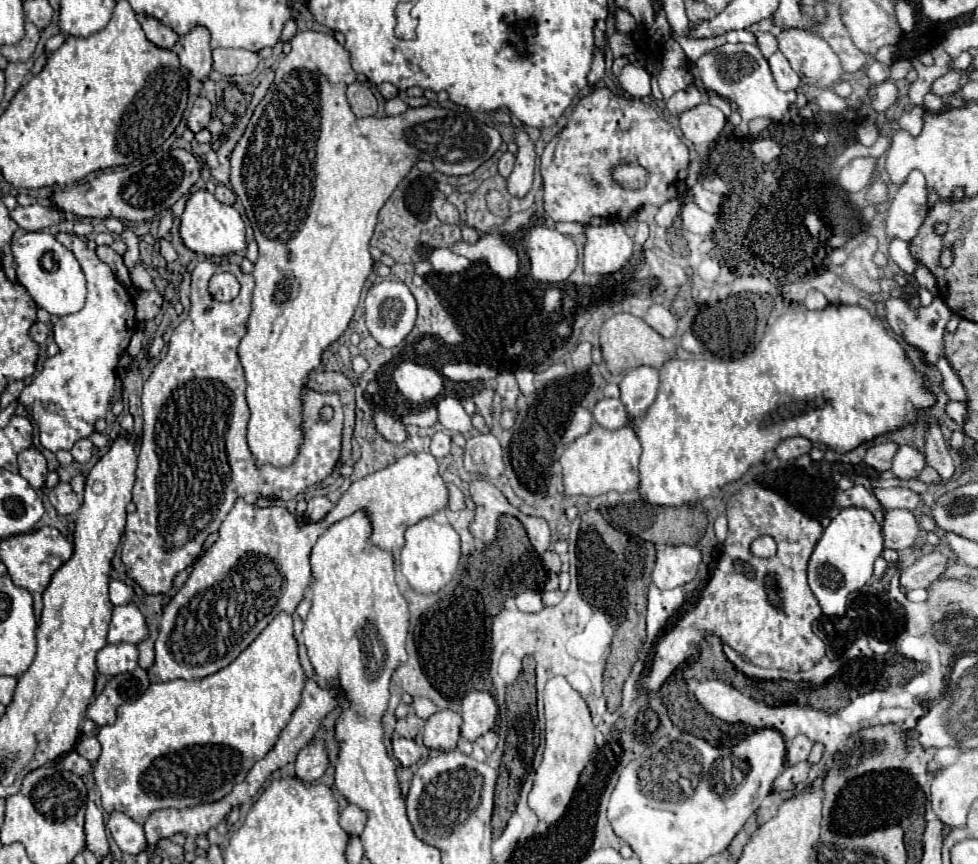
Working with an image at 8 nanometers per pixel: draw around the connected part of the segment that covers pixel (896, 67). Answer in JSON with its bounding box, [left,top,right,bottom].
[890,61,912,81]

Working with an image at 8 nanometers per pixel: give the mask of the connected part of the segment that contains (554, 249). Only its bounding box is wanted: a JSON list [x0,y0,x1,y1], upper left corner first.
[526,227,578,283]

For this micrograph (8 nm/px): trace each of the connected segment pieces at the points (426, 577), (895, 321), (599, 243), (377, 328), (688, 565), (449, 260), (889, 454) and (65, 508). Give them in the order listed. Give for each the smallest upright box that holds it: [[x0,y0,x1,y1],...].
[[400,517,462,595],[886,297,952,363],[584,223,634,275],[366,279,416,347],[652,545,702,589],[430,249,472,275],[864,441,898,473],[48,483,80,515]]

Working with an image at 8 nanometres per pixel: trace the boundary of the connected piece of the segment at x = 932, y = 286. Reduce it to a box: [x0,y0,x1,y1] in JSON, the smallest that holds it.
[914,265,939,296]

